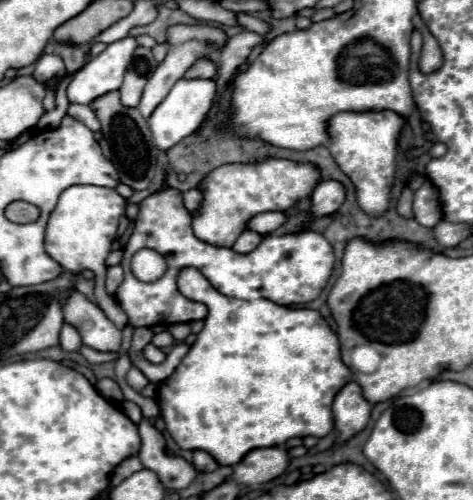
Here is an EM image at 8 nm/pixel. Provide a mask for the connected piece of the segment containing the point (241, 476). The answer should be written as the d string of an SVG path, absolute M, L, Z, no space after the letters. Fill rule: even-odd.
M255 448L253 452L249 452L249 456L245 456L245 460L241 460L241 464L233 466L231 478L237 484L265 484L265 482L271 482L273 478L277 478L279 474L283 474L287 466L289 466L287 450L283 450L283 448Z

